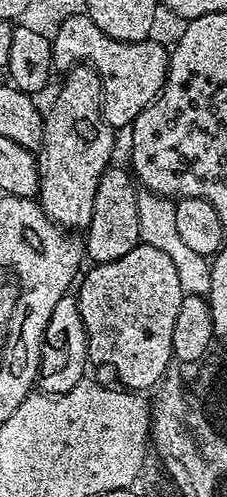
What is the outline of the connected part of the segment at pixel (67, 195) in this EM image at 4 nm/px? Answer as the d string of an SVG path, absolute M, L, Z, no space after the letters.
M79 63L63 77L60 94L46 109L44 117L44 138L38 150L38 204L55 225L68 231L84 231L92 218L100 177L113 164L117 134L104 122L104 113L100 110L100 77L96 70L87 63Z

